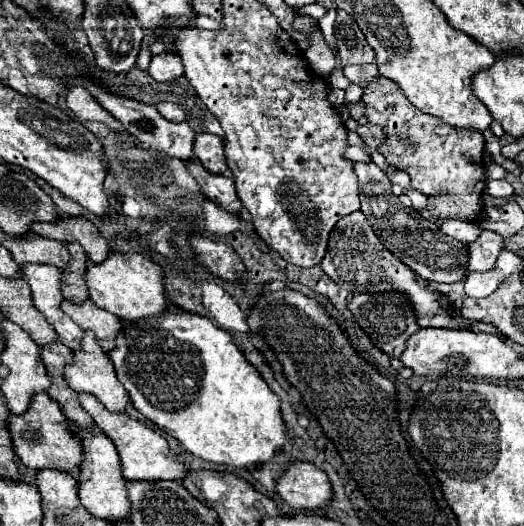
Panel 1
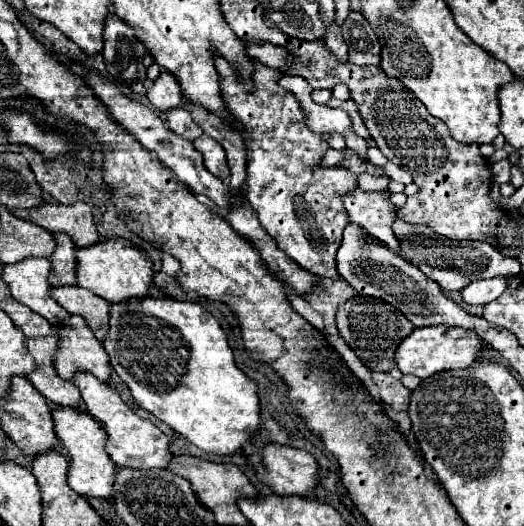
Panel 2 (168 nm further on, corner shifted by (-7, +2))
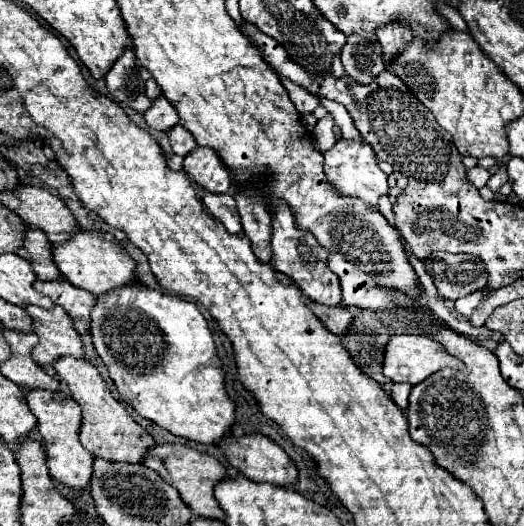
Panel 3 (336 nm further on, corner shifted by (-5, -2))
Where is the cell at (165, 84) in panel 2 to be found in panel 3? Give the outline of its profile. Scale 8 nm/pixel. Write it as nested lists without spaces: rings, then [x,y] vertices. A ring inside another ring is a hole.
[[[157,97],[151,105],[151,109],[145,111],[143,117],[149,127],[159,129],[159,131],[169,131],[171,127],[175,127],[179,123],[175,107],[165,97]]]

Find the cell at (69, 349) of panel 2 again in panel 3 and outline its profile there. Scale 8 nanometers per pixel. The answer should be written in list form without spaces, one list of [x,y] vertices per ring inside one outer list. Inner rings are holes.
[[[23,305],[29,313],[33,325],[33,333],[37,333],[39,343],[31,351],[31,357],[37,365],[49,367],[55,359],[63,355],[83,357],[83,345],[79,333],[73,329],[69,315],[61,307],[43,309],[37,305]]]

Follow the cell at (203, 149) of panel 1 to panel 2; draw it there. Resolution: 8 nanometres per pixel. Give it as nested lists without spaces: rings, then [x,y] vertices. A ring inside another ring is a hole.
[[[201,135],[199,139],[193,141],[195,149],[199,149],[203,153],[203,161],[205,161],[205,167],[219,179],[227,179],[229,177],[229,167],[227,167],[227,159],[225,159],[225,151],[223,147],[207,137],[207,135]]]

